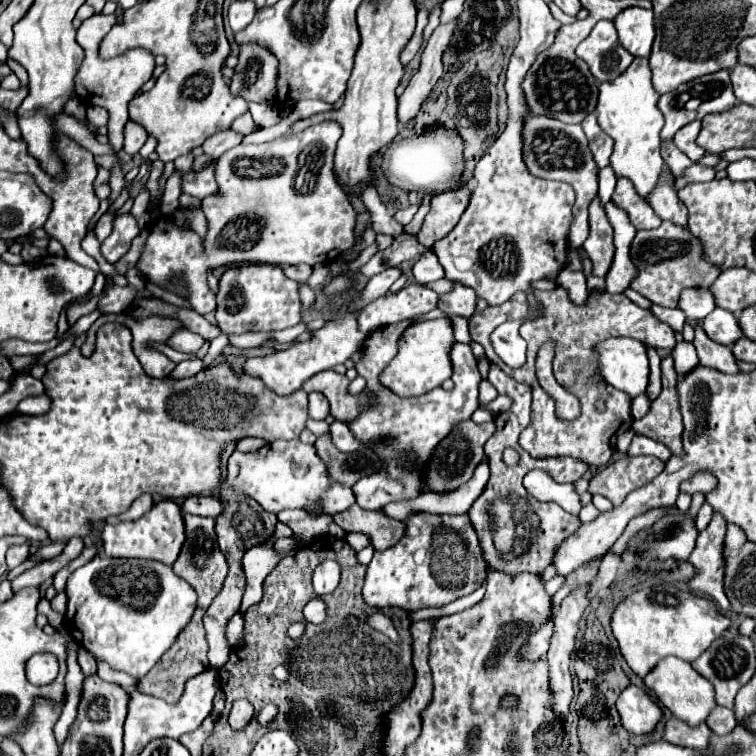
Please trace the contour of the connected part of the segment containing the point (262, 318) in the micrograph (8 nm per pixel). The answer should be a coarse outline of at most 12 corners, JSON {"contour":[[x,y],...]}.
{"contour":[[274,264],[218,280],[222,334],[274,332],[302,320],[298,282]]}

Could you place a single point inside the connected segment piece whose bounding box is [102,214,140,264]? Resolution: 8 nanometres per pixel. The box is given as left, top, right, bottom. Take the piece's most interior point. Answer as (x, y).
(125, 230)

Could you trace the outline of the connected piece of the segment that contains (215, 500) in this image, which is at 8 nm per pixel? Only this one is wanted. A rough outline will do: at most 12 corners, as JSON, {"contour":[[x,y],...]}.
{"contour":[[190,496],[182,510],[218,518],[224,508],[218,496]]}

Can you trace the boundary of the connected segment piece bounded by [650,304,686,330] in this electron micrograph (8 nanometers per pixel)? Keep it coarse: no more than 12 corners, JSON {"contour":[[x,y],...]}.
{"contour":[[658,304],[650,310],[658,320],[668,322],[674,330],[682,330],[686,316],[680,308],[668,310]]}

